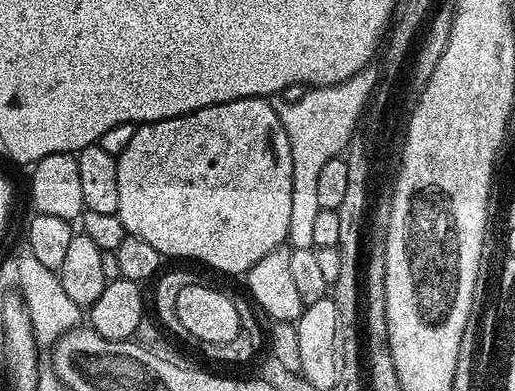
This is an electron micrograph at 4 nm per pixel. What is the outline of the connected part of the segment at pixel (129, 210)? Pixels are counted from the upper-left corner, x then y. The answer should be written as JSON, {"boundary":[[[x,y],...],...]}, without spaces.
{"boundary":[[[253,95],[135,126],[132,141],[128,141],[124,153],[116,158],[120,193],[117,215],[126,234],[148,241],[163,257],[195,259],[207,263],[214,271],[242,277],[260,257],[287,242],[292,197],[296,193],[292,181],[292,149],[277,106],[269,98]]]}

